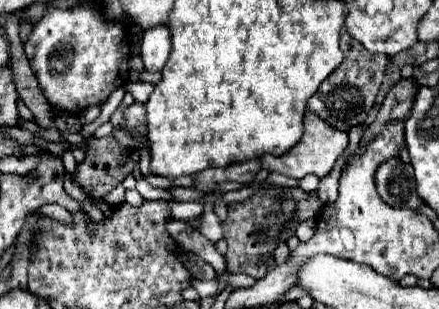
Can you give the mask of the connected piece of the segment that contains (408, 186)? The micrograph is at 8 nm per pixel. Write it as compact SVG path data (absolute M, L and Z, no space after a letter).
M390 157L390 161L382 161L382 165L378 165L374 181L378 195L390 207L418 209L422 205L416 193L414 169L410 163L402 163L398 157Z

